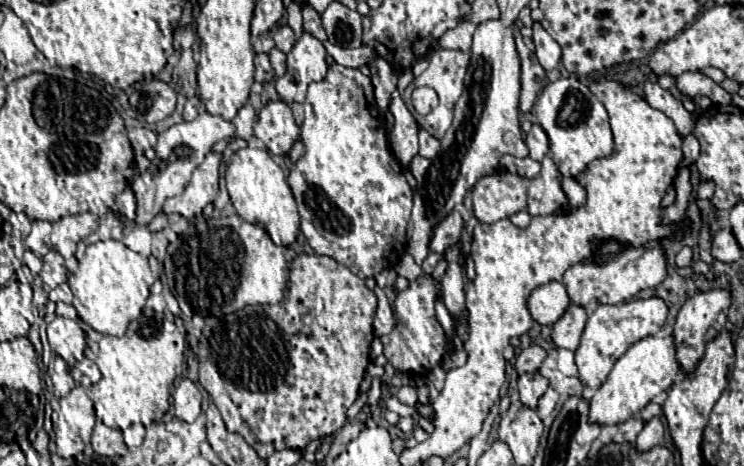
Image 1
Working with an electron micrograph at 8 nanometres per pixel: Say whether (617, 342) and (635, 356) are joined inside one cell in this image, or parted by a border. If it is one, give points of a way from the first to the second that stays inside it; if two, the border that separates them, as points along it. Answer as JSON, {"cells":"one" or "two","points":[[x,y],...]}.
{"cells":"two","points":[[595,391],[605,382],[615,362],[633,344],[636,344],[643,338],[647,338],[647,336],[661,334]]}

